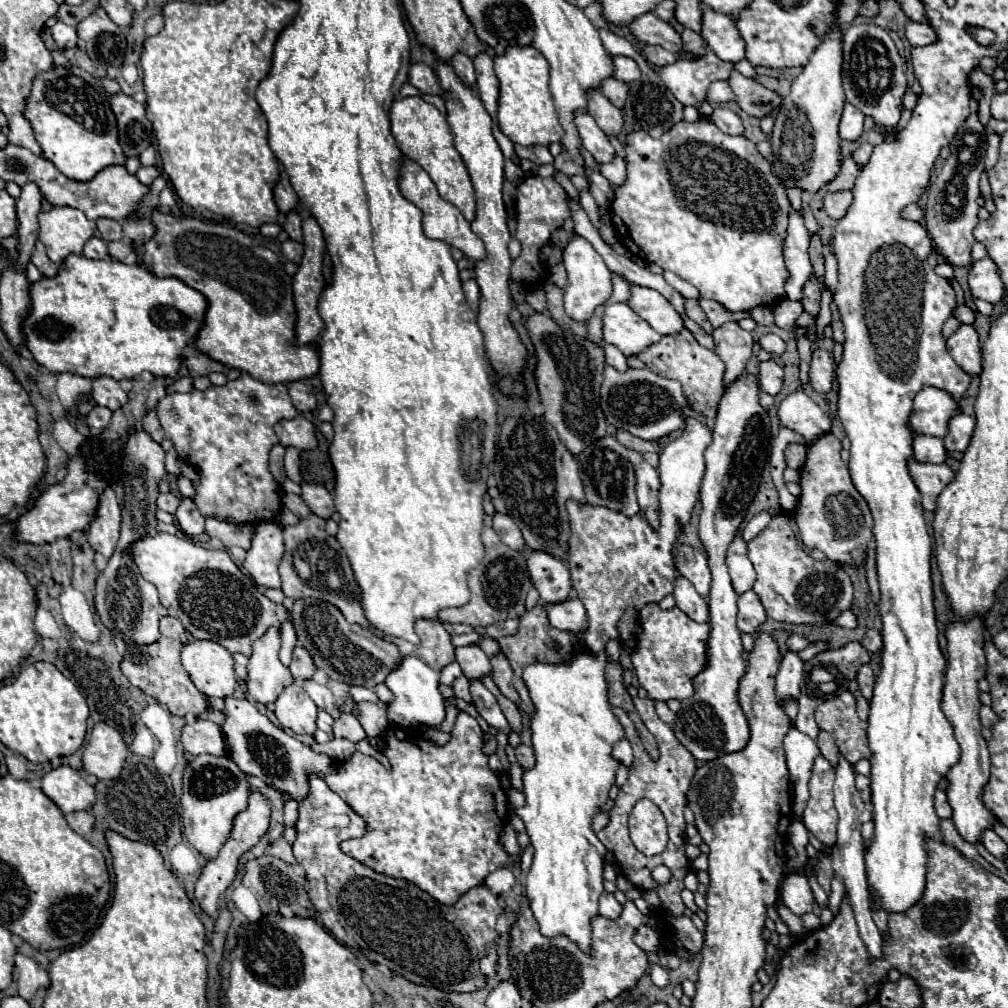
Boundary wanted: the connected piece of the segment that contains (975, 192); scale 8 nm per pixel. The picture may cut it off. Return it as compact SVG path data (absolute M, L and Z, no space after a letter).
M972 99L972 113L968 117L968 121L964 121L962 129L956 133L954 141L950 143L952 153L950 157L944 161L942 171L938 173L934 185L930 185L928 189L928 203L926 203L926 229L930 231L930 235L934 237L934 243L938 247L938 251L946 257L946 261L954 267L970 267L972 265L972 257L970 257L970 249L974 245L974 227L978 225L978 203L976 199L980 197L980 175L984 171L984 161L958 161L958 151L962 147L962 135L964 133L976 133L982 141L986 139L986 127L978 121L978 101Z

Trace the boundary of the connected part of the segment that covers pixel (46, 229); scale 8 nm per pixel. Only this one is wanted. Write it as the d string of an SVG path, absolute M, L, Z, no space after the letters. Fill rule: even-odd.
M52 207L38 215L40 221L40 241L48 249L48 257L62 267L64 259L74 253L80 255L84 243L94 235L96 223L86 219L80 209L72 207Z

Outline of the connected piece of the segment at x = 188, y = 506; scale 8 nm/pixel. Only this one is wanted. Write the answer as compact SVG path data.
M182 499L178 511L176 511L176 519L182 527L182 531L186 535L200 535L204 533L204 517L200 515L200 511L196 509L192 499Z

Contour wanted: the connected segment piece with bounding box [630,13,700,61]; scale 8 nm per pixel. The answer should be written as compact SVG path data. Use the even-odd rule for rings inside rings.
M644 13L642 17L638 17L630 25L630 29L636 35L636 39L640 39L646 45L660 45L660 47L664 47L664 49L672 51L674 55L688 59L688 61L700 59L700 57L688 57L688 53L684 53L680 33L676 33L676 29L670 23L660 21L654 13Z

